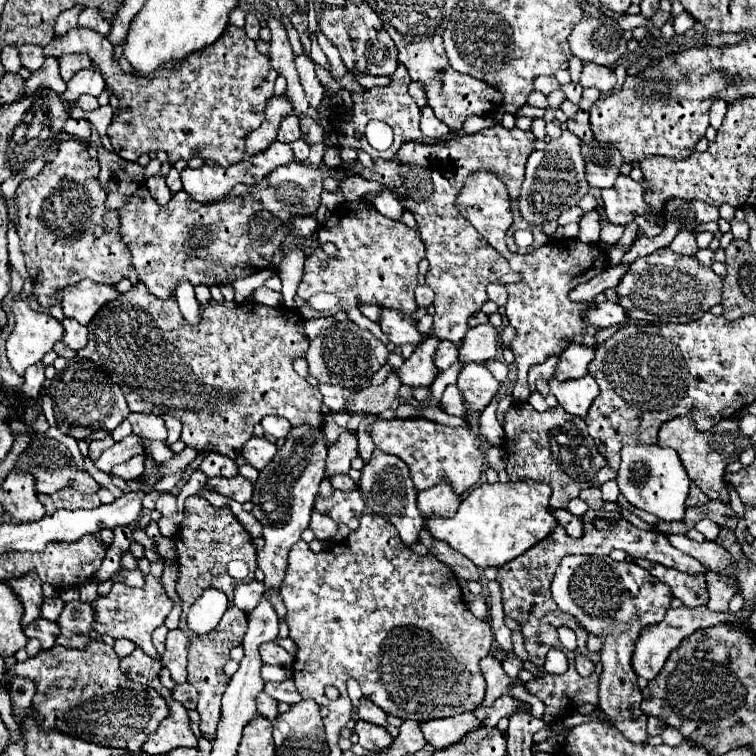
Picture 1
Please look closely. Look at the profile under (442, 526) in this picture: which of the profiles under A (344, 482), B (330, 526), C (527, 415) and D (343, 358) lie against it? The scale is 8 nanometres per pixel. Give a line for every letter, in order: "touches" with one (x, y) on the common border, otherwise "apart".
A: apart
B: apart
C: touches (540, 482)
D: apart

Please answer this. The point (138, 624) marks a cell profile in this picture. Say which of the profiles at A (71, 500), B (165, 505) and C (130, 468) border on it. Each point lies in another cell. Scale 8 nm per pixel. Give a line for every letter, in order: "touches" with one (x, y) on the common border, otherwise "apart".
A: apart
B: apart
C: apart

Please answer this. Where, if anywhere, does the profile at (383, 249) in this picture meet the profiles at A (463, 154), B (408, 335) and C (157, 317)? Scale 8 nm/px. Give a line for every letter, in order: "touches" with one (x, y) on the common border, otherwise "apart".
A: touches (422, 242)
B: touches (398, 313)
C: touches (299, 314)

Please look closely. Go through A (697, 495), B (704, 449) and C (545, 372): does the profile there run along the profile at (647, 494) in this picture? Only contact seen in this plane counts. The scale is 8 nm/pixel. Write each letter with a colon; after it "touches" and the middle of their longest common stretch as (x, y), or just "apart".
A: touches (687, 494)
B: touches (678, 458)
C: apart

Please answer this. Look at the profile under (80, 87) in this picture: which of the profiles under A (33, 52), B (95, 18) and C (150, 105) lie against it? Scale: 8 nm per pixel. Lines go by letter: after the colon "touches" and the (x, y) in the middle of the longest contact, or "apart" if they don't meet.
A: apart
B: apart
C: touches (100, 72)

